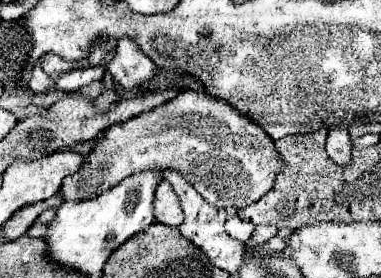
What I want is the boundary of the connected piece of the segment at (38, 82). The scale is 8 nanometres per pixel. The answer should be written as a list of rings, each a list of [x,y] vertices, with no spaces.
[[[38,63],[34,65],[32,73],[34,73],[34,81],[30,83],[30,89],[32,89],[34,93],[42,93],[42,91],[48,91],[48,89],[52,87],[50,75],[48,75],[48,73],[44,73],[44,71],[42,71],[42,67],[40,67]]]

